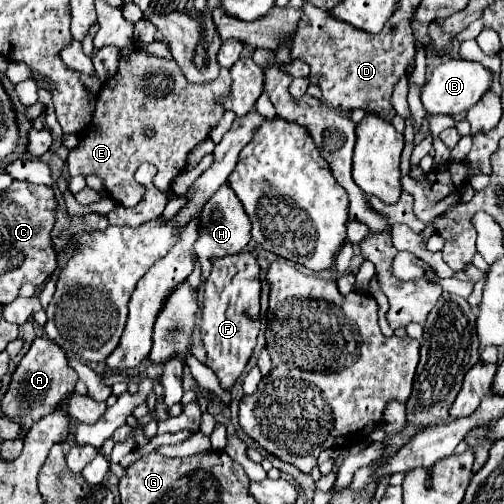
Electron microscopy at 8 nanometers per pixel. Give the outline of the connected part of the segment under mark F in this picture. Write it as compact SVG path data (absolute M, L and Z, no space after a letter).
M243 251L231 257L211 259L213 269L205 285L203 313L201 313L201 333L203 347L207 351L207 365L215 371L221 387L227 391L241 375L247 359L255 349L255 339L261 327L259 319L259 265L257 259Z

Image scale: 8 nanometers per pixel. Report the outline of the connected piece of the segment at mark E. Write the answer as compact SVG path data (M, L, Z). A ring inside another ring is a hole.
M153 41L145 47L135 45L129 55L119 55L117 73L103 83L91 123L79 133L79 145L69 151L69 175L97 175L117 203L133 207L145 193L145 187L133 175L141 163L153 163L157 167L157 189L171 191L173 179L185 169L187 153L207 139L209 131L221 119L223 107L219 107L219 99L227 91L231 91L229 69L221 68L215 83L187 83L171 59L165 41ZM137 67L143 71L159 71L159 75L137 77Z

